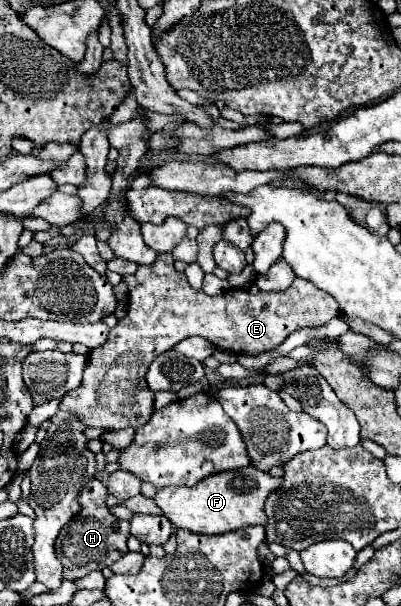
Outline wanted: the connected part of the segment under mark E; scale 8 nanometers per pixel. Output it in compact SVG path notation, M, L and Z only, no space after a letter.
M168 253L158 255L154 265L138 267L138 271L134 275L126 275L124 281L128 283L126 317L122 317L118 325L110 329L108 341L102 347L90 351L88 369L84 369L80 387L68 393L60 403L60 409L74 411L88 427L102 427L102 429L142 427L154 413L152 409L154 393L146 387L144 373L156 355L172 349L178 341L186 337L200 335L222 351L232 351L238 355L242 353L254 355L254 353L264 353L278 347L298 327L324 325L338 315L336 301L328 293L316 289L312 283L304 279L296 279L286 291L280 291L280 293L264 293L264 291L250 293L246 289L228 289L226 293L212 297L212 295L206 295L204 291L194 291L186 281L186 275L174 269L174 259Z

